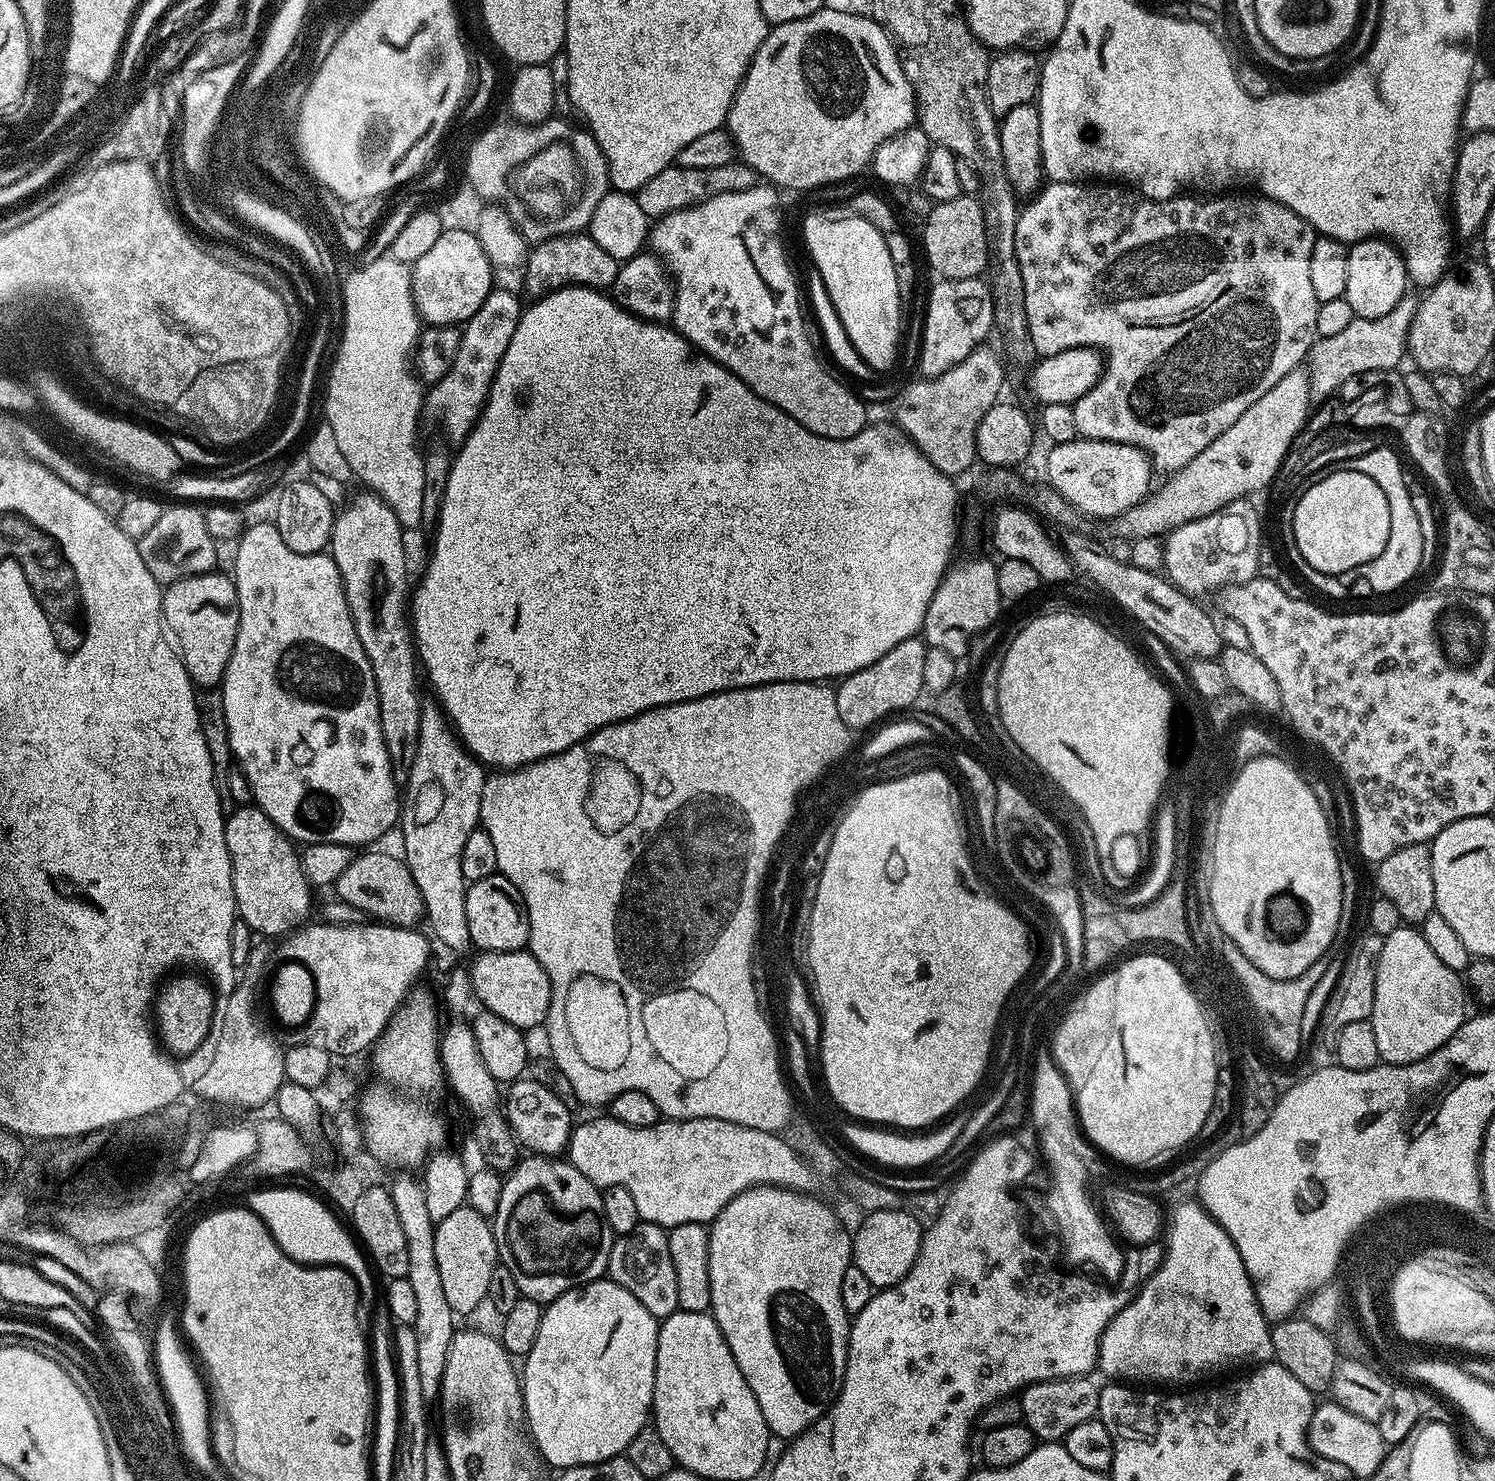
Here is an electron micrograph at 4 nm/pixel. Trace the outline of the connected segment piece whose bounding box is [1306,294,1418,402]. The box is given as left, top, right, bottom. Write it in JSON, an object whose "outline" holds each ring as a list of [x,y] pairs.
{"outline":[[[1406,294],[1400,299],[1398,306],[1382,314],[1382,318],[1356,318],[1339,334],[1333,334],[1331,338],[1317,339],[1306,357],[1306,371],[1312,387],[1313,401],[1320,402],[1331,392],[1332,395],[1339,393],[1341,386],[1352,376],[1398,367],[1400,359],[1405,359],[1408,350],[1410,322],[1414,322],[1417,303],[1417,297]]]}

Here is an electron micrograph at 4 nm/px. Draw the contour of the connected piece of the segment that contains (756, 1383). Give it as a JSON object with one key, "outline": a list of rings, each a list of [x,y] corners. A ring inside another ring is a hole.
{"outline":[[[759,1184],[756,1188],[747,1188],[738,1198],[732,1201],[716,1215],[708,1228],[708,1261],[710,1262],[710,1315],[716,1319],[722,1334],[726,1338],[726,1346],[730,1346],[730,1354],[734,1354],[734,1362],[738,1362],[738,1370],[742,1370],[742,1378],[746,1378],[746,1386],[754,1390],[754,1398],[758,1398],[758,1410],[762,1410],[762,1418],[766,1418],[766,1426],[773,1437],[781,1436],[784,1442],[791,1442],[800,1436],[824,1413],[836,1400],[844,1381],[846,1358],[848,1357],[848,1330],[850,1317],[842,1306],[842,1274],[852,1264],[853,1233],[844,1229],[844,1224],[823,1204],[815,1200],[815,1195],[807,1192],[795,1192],[789,1188],[775,1188],[769,1184]]]}

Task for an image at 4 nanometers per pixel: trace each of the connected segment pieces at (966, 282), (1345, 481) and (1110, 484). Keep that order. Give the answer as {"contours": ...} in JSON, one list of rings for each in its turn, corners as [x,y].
{"contours":[[[[980,278],[935,281],[924,312],[924,337],[920,340],[920,372],[924,378],[946,374],[958,362],[967,358],[974,349],[994,332],[994,306],[991,287]]],[[[1332,476],[1324,480],[1324,484],[1316,484],[1316,488],[1304,496],[1304,504],[1290,516],[1290,523],[1296,527],[1296,540],[1300,540],[1304,556],[1308,556],[1316,568],[1337,572],[1340,576],[1340,568],[1352,568],[1352,564],[1360,564],[1360,560],[1368,560],[1368,556],[1375,559],[1376,552],[1384,548],[1384,538],[1390,530],[1390,510],[1382,510],[1381,506],[1382,493],[1372,480],[1364,476]]],[[[1077,438],[1052,444],[1049,449],[1048,457],[1044,460],[1047,487],[1055,490],[1079,515],[1081,512],[1096,520],[1115,521],[1126,510],[1141,504],[1153,487],[1152,462],[1141,448],[1118,442]]]]}

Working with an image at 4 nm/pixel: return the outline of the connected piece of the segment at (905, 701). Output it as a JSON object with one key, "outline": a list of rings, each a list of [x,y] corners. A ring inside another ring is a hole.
{"outline":[[[923,639],[903,640],[898,642],[898,646],[894,646],[894,650],[890,650],[890,654],[882,654],[878,662],[843,677],[835,685],[834,691],[838,702],[838,714],[842,714],[842,722],[846,722],[849,730],[868,728],[871,724],[879,725],[892,716],[891,712],[900,714],[903,713],[900,712],[903,708],[910,707],[919,698],[920,692],[925,691],[922,673],[927,653],[928,648]]]}

